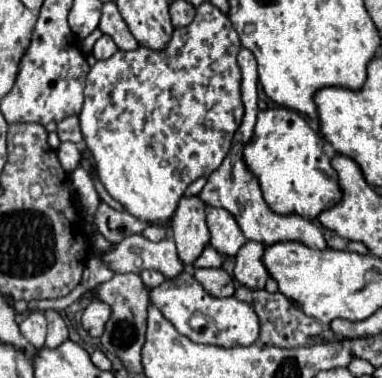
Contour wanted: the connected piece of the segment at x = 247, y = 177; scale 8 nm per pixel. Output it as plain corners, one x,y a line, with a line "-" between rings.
241,48
239,56
237,56
237,62
239,62
239,68
241,68
241,74
243,74
243,80
241,80
241,94
243,94
243,106
245,106
245,116
243,116
243,122
233,138
233,146
231,146
231,152
225,156
223,164
209,176
205,188
201,190
199,198
203,204
207,206
219,206
219,208
225,208
229,210
237,224
241,226
243,234
247,240
255,240
255,242
263,242
263,244
277,244
277,242
301,242
309,248
317,248
317,250
323,250
327,248
325,240
323,240
323,232
317,224
297,216
297,214
291,214
291,216
281,216
281,214
275,214
271,212
271,208
265,204
263,196
261,196
261,188
259,188
259,182
257,178
247,170
245,162
243,162
243,146
249,142
249,138
253,136
253,126
255,126
255,118
259,112
258,107
258,65
255,62
255,56
251,54
251,50
247,48

